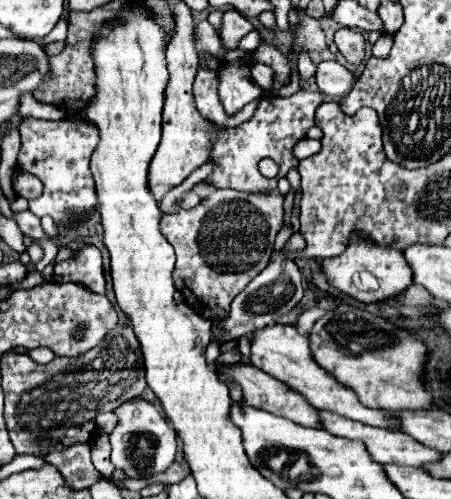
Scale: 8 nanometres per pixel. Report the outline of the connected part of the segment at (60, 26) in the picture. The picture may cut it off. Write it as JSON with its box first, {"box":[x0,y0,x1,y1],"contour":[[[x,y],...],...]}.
{"box":[36,16,67,45],"contour":[[[62,16],[60,21],[56,24],[56,27],[52,29],[52,33],[48,35],[48,37],[44,37],[44,39],[36,39],[36,43],[40,43],[40,45],[46,45],[46,43],[50,43],[50,41],[65,41],[67,36],[67,24]]]}

